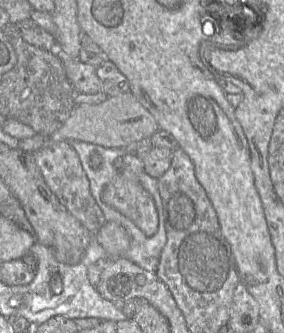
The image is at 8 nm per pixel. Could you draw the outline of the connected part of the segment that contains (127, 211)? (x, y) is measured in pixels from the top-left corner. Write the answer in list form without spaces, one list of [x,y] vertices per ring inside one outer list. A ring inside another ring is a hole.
[[[126,153],[122,158],[124,170],[119,171],[115,178],[108,183],[102,192],[103,201],[126,218],[131,220],[146,236],[154,235],[158,230],[158,213],[152,195],[140,184],[139,176],[144,172],[140,158],[132,153]]]

